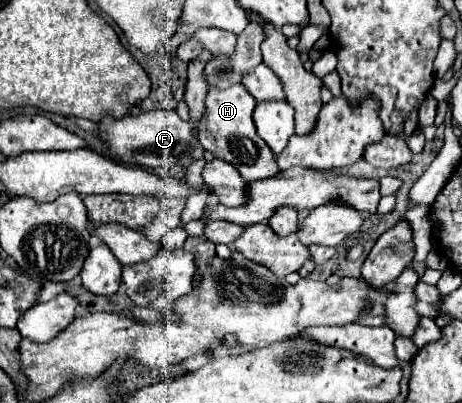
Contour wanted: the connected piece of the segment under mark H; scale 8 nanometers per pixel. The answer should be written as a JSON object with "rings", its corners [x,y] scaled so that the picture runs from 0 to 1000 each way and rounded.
{"rings":[[[528,211],[494,216],[489,226],[450,226],[446,241],[446,285],[433,300],[429,350],[433,360],[455,375],[463,390],[489,395],[502,404],[532,449],[558,449],[593,439],[606,419],[597,409],[597,385],[576,360],[571,345],[558,340],[545,275],[554,266],[554,246],[532,226]]]}

